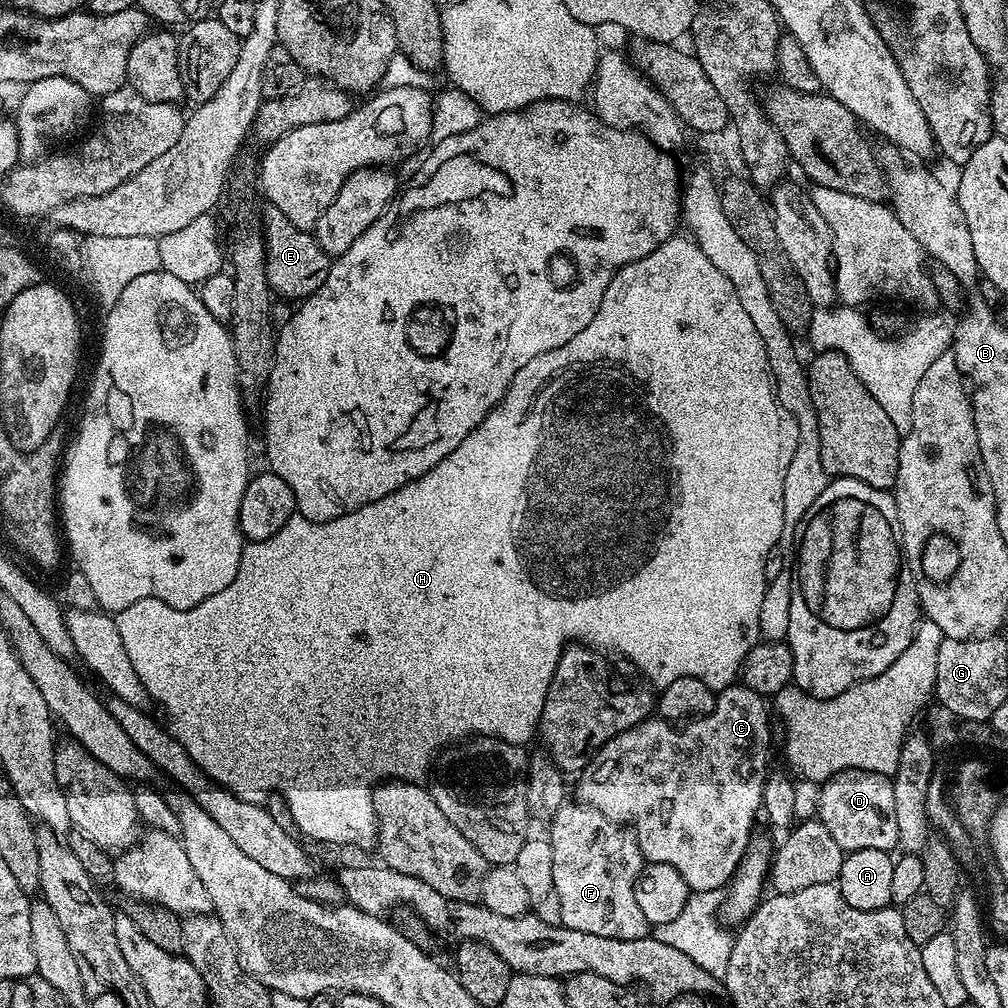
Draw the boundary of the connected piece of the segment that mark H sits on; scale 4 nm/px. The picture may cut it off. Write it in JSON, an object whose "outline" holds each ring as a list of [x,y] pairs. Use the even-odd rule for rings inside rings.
{"outline":[[[674,234],[668,239],[665,247],[656,248],[650,254],[646,254],[646,258],[638,258],[619,268],[610,286],[606,286],[606,294],[602,294],[602,306],[598,306],[598,314],[594,314],[590,326],[586,326],[586,330],[570,338],[570,342],[558,346],[558,350],[550,350],[546,354],[538,354],[538,358],[530,358],[530,362],[526,362],[526,366],[522,366],[522,370],[514,374],[499,404],[490,410],[490,414],[486,414],[486,418],[465,438],[458,446],[458,450],[442,458],[438,466],[434,466],[417,480],[412,480],[406,486],[394,490],[394,494],[373,504],[362,506],[353,512],[347,512],[345,516],[327,520],[324,524],[305,520],[303,516],[293,514],[282,526],[282,530],[278,530],[278,534],[265,540],[245,543],[238,574],[234,582],[226,586],[226,590],[214,594],[214,598],[206,598],[206,602],[193,608],[175,608],[154,598],[134,602],[134,606],[126,606],[126,610],[115,613],[118,634],[122,634],[122,646],[126,646],[130,654],[130,662],[134,662],[134,670],[144,683],[144,689],[149,697],[153,701],[157,700],[158,703],[164,704],[164,712],[168,715],[167,723],[170,725],[172,736],[178,742],[182,742],[190,758],[194,758],[197,766],[211,780],[215,780],[221,788],[225,788],[227,792],[232,792],[238,798],[251,804],[263,805],[268,792],[281,792],[285,802],[288,803],[288,812],[296,823],[295,831],[301,837],[309,836],[310,839],[321,840],[324,844],[353,844],[356,848],[373,847],[376,844],[373,788],[389,780],[423,781],[423,776],[425,775],[425,779],[433,767],[434,753],[465,738],[492,736],[496,740],[505,740],[511,744],[527,745],[528,736],[537,735],[542,706],[546,702],[546,694],[552,685],[558,658],[565,647],[573,642],[603,650],[608,654],[617,652],[618,655],[625,656],[637,668],[635,671],[649,685],[657,689],[670,686],[670,682],[678,678],[698,678],[714,690],[729,687],[741,675],[744,660],[750,654],[752,647],[761,643],[762,640],[758,610],[762,610],[762,598],[768,586],[768,579],[764,573],[766,558],[777,547],[776,543],[784,532],[783,502],[785,503],[786,500],[784,495],[786,466],[790,466],[790,458],[794,458],[794,450],[798,450],[799,433],[798,422],[794,422],[791,414],[780,412],[780,399],[776,397],[776,381],[773,380],[772,371],[766,362],[766,350],[762,346],[762,338],[758,338],[758,330],[754,330],[754,322],[750,322],[750,314],[742,310],[742,302],[738,302],[738,294],[734,294],[734,286],[730,278],[726,278],[726,274],[722,274],[722,270],[718,270],[718,266],[714,266],[714,262],[710,262],[706,254],[702,254],[695,240],[691,238],[683,240],[680,234]]]}

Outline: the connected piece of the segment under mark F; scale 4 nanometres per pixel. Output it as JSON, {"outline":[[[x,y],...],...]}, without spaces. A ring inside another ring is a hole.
{"outline":[[[565,802],[557,812],[551,813],[552,825],[546,838],[554,850],[554,890],[558,890],[560,923],[570,930],[582,930],[585,934],[602,934],[602,938],[633,940],[649,935],[650,925],[642,918],[642,910],[634,898],[634,882],[646,861],[631,828],[606,818],[588,804]]]}

